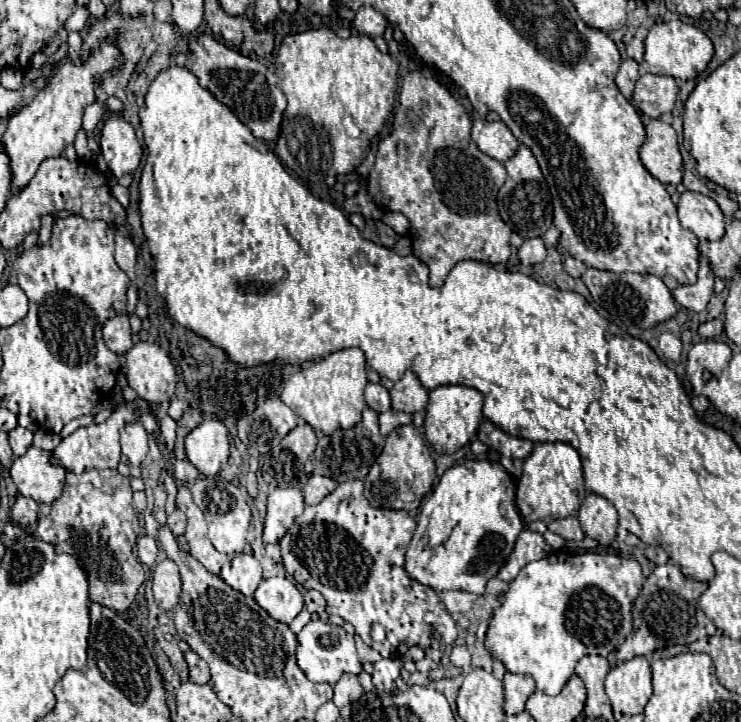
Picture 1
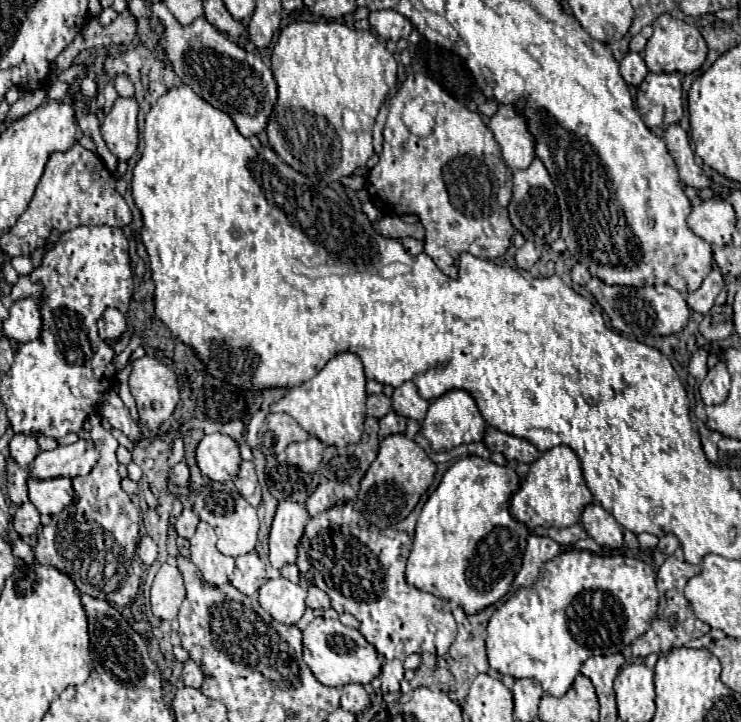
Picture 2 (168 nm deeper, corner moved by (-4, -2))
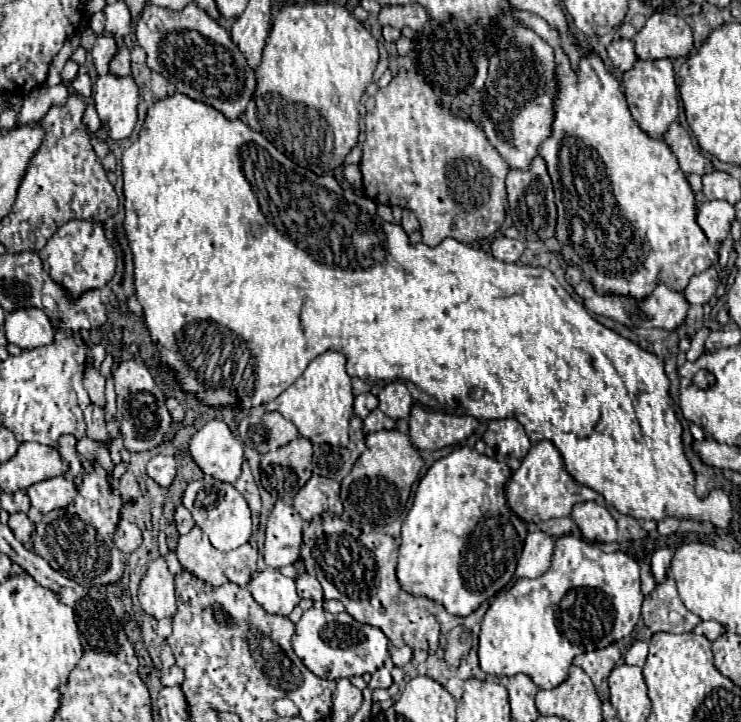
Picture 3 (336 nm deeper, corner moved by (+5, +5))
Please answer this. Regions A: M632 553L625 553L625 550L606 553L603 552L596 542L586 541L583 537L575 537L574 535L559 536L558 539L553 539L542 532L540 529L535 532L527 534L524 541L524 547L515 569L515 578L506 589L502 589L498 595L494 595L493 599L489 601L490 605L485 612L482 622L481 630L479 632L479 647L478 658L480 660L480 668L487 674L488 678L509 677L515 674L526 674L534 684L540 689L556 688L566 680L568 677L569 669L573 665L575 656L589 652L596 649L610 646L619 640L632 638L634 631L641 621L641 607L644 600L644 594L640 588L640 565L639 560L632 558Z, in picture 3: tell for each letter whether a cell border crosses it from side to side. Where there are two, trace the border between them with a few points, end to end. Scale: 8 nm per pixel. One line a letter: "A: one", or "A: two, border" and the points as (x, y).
A: two, border (555, 539), (550, 556), (550, 565), (544, 573), (533, 578), (515, 578)

